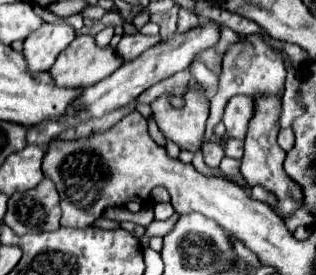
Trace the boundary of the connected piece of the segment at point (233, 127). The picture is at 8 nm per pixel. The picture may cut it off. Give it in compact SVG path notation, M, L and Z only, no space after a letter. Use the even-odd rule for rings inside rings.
M233 96L229 100L229 104L225 106L225 116L223 116L223 124L225 124L225 134L221 138L221 142L229 140L229 138L245 138L247 132L247 124L253 116L253 100L245 98L245 96Z

